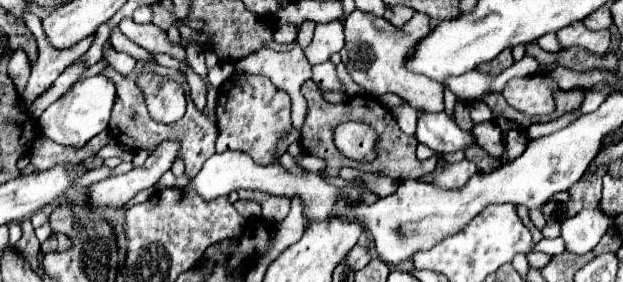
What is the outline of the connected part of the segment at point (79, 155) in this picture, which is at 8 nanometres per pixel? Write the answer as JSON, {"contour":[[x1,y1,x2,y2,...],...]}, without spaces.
{"contour":[[105,131,105,133,99,133,97,137,93,137,93,141,89,141,89,145,85,145,81,149,69,149,69,147,55,149,55,143,51,143,47,137,39,135,31,149,31,163,39,171,53,169,55,165,77,165,77,163,83,163,85,159,97,155,99,149,105,147,109,141,111,141,109,131]]}

